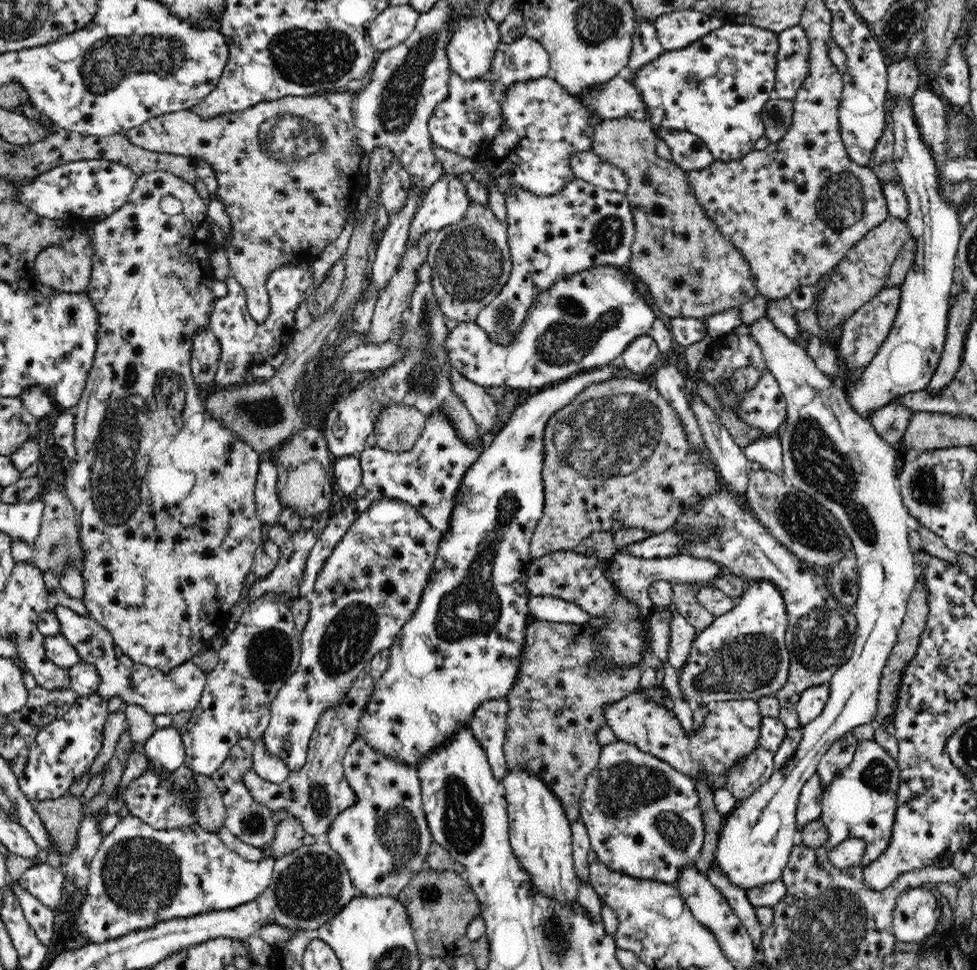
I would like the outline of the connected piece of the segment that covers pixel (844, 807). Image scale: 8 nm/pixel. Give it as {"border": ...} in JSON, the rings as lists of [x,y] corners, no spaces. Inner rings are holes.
{"border":[[[862,741],[856,748],[853,762],[825,787],[821,804],[821,821],[826,825],[828,840],[826,846],[836,848],[838,844],[848,838],[861,838],[867,842],[865,863],[878,858],[880,853],[888,846],[889,834],[895,819],[897,807],[897,792],[900,788],[900,771],[897,760],[892,758],[886,748],[877,741]]]}

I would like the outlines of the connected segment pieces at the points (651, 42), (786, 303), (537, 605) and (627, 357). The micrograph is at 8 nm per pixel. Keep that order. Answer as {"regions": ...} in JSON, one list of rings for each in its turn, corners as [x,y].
{"regions":[[[[640,20],[633,41],[629,66],[626,70],[628,80],[632,82],[636,69],[648,64],[648,62],[652,62],[654,58],[664,51],[657,34],[655,21]]],[[[788,297],[766,298],[765,303],[767,309],[763,318],[769,320],[773,327],[790,342],[805,347],[805,340],[809,334],[800,327],[796,319],[799,310],[792,305],[792,301]]],[[[529,596],[528,608],[530,615],[539,620],[549,622],[566,622],[572,624],[584,624],[589,622],[591,616],[587,610],[558,597]]],[[[640,336],[624,350],[622,362],[626,370],[648,379],[654,362],[658,360],[658,354],[660,351],[654,339],[650,336]]]]}

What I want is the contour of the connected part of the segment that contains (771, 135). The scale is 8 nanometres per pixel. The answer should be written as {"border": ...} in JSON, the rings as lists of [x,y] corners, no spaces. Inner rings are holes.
{"border":[[[772,97],[766,102],[761,117],[765,124],[765,136],[771,144],[776,144],[787,136],[788,130],[792,126],[792,120],[794,120],[793,112],[793,100]]]}

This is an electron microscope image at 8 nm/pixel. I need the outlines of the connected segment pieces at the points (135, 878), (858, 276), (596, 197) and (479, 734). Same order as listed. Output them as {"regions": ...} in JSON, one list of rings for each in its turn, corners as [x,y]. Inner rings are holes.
{"regions":[[[[128,815],[127,817],[120,819],[120,822],[113,828],[109,833],[106,833],[98,852],[92,857],[89,864],[89,883],[86,887],[86,892],[83,895],[76,896],[74,906],[70,909],[70,916],[66,918],[66,926],[68,926],[70,932],[75,932],[78,936],[84,938],[87,942],[100,944],[108,940],[116,940],[130,932],[136,932],[138,930],[148,930],[152,926],[156,926],[158,922],[164,922],[172,919],[186,918],[191,916],[196,916],[202,913],[207,913],[210,911],[219,911],[226,909],[233,909],[236,906],[250,902],[255,898],[258,898],[260,894],[264,892],[270,886],[273,877],[273,866],[275,863],[275,858],[268,855],[262,862],[250,862],[243,856],[240,856],[236,851],[228,848],[224,841],[218,837],[217,834],[212,834],[207,830],[204,830],[200,825],[186,826],[186,828],[176,828],[176,830],[156,830],[152,828],[149,824],[142,822],[139,818],[135,816]]],[[[889,214],[884,222],[870,229],[835,267],[835,276],[824,290],[824,298],[817,307],[822,327],[833,327],[852,316],[865,302],[876,296],[886,284],[892,263],[910,237],[907,221]]],[[[580,178],[572,180],[566,188],[562,188],[562,190],[560,190],[560,194],[554,194],[554,196],[534,196],[527,190],[522,190],[521,188],[510,188],[510,192],[508,192],[504,198],[506,198],[506,207],[508,207],[508,222],[506,224],[508,234],[507,245],[509,246],[509,253],[511,256],[511,274],[510,278],[508,278],[508,282],[504,283],[502,290],[492,299],[492,302],[489,302],[477,314],[475,323],[487,334],[490,342],[506,348],[506,346],[510,346],[510,344],[515,341],[515,338],[518,337],[518,334],[520,334],[520,328],[522,328],[522,324],[524,324],[524,322],[526,322],[526,318],[528,318],[528,310],[532,308],[532,304],[536,302],[536,298],[540,296],[540,292],[550,290],[550,288],[559,281],[564,281],[576,274],[581,274],[580,272],[582,272],[582,270],[590,270],[590,268],[596,268],[596,266],[624,268],[631,255],[631,246],[635,239],[635,224],[633,221],[632,209],[625,193],[608,192],[607,190],[594,186]]],[[[486,699],[476,706],[469,720],[472,732],[486,751],[494,775],[500,780],[508,770],[504,753],[508,707],[504,700]]]]}

